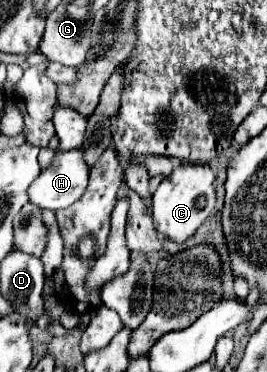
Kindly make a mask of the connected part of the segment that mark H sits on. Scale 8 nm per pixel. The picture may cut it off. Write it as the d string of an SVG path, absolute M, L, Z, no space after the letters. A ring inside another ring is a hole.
M83 148L57 152L53 162L29 186L31 204L57 212L79 200L89 180L89 168L83 156Z

